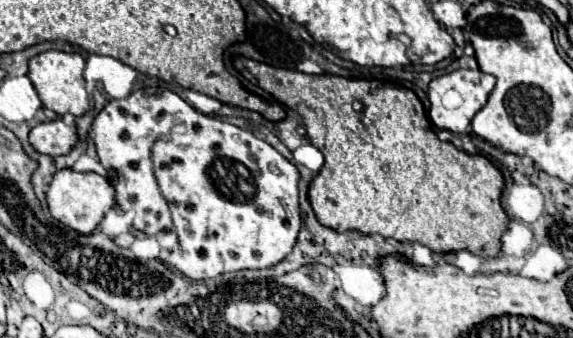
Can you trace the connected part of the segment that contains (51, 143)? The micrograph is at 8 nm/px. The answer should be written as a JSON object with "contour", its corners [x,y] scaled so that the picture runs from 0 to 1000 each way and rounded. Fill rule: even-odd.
{"contour":[[[91,355],[66,367],[49,402],[56,438],[70,456],[105,462],[119,456],[133,426],[133,367],[112,367],[112,355]]]}

